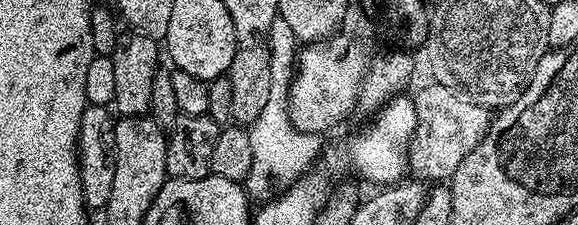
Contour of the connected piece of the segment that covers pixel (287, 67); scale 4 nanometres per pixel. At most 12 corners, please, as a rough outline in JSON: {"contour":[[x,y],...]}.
{"contour":[[276,17],[266,35],[270,93],[249,127],[246,192],[264,204],[321,157],[290,120],[298,43]]}

